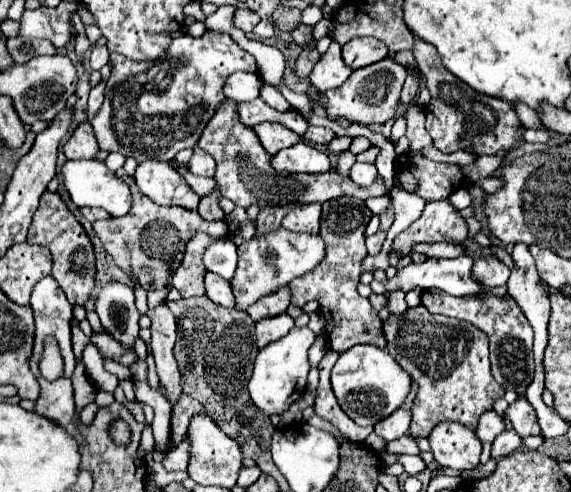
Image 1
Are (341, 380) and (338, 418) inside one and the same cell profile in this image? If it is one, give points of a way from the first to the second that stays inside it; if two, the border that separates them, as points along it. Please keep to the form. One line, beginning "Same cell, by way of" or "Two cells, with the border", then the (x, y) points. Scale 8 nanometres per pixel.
Two cells, with the border (339, 354), (338, 360), (331, 370), (331, 386), (337, 402), (340, 404), (341, 410), (354, 423), (361, 426), (373, 426)

